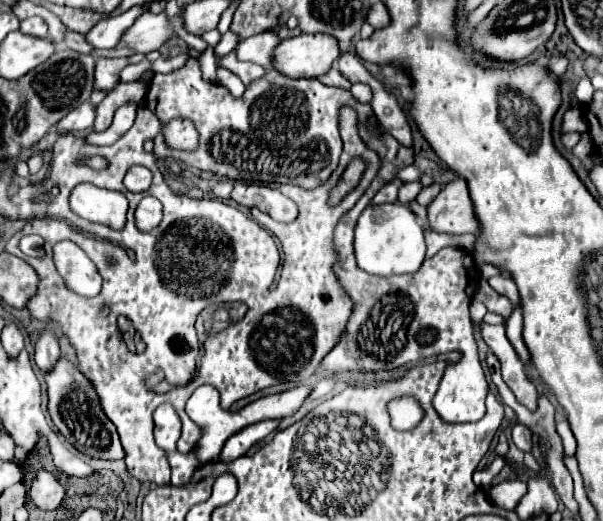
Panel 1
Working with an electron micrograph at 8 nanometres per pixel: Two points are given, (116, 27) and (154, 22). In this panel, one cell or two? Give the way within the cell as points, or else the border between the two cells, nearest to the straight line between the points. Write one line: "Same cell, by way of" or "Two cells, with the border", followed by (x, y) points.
Two cells, with the border (113, 49), (120, 44), (125, 36), (125, 31), (132, 27), (133, 23), (143, 13), (149, 12)

